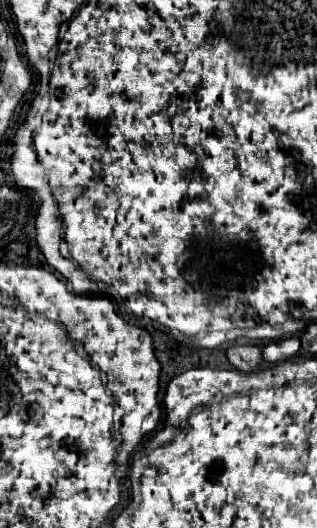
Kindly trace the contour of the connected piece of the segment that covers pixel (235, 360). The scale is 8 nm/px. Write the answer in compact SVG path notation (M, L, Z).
M233 345L233 347L227 347L227 359L229 363L239 369L239 371L253 371L259 367L261 363L261 357L259 357L259 347L257 345Z

